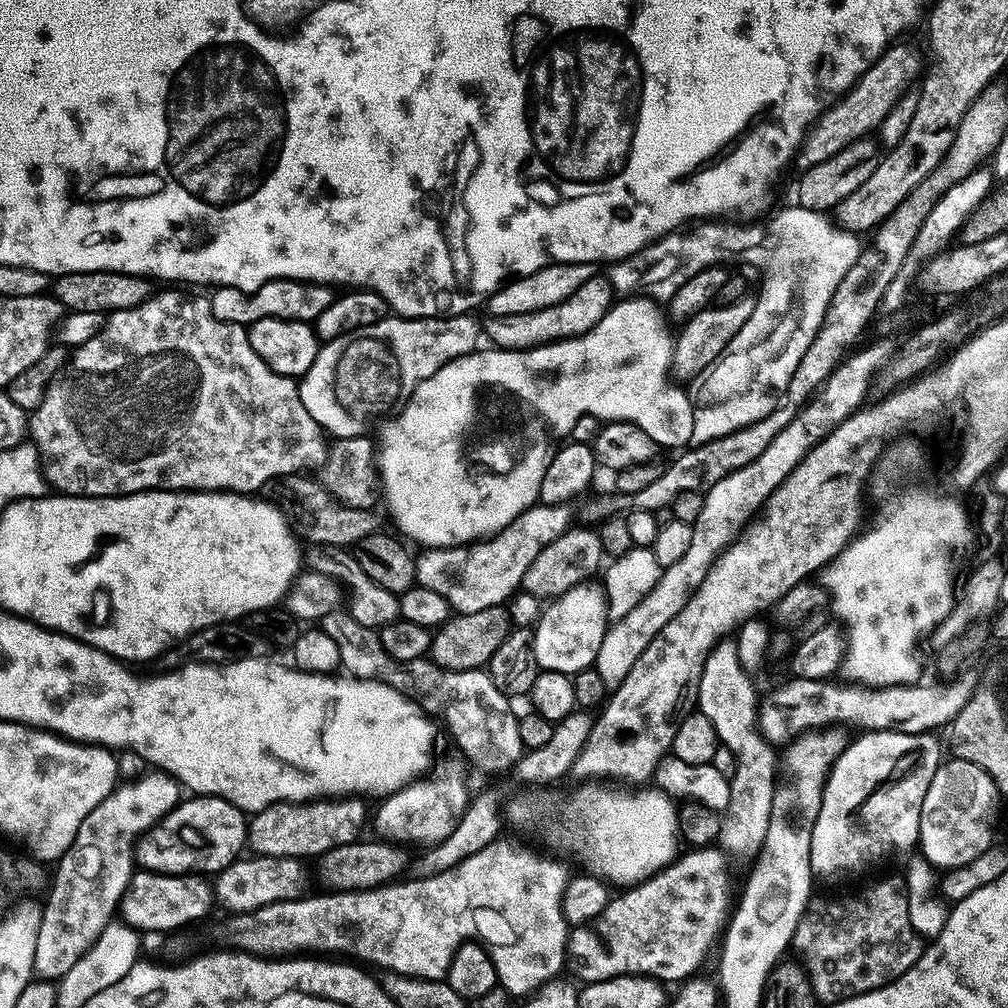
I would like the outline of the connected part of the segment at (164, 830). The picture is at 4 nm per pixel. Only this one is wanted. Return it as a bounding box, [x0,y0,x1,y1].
[134,795,248,876]

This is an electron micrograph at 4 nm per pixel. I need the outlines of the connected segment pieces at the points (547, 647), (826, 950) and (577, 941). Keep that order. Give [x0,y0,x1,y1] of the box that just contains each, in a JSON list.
[[532,582,610,674],[791,879,922,1006],[566,846,730,984]]

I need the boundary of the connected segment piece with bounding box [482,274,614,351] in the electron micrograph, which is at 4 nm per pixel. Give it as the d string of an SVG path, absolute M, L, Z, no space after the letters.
M597 274L578 288L566 301L538 311L487 317L482 330L493 347L503 348L505 351L528 351L531 348L539 348L542 345L555 343L557 340L572 339L589 332L601 321L613 302L612 284L603 275Z

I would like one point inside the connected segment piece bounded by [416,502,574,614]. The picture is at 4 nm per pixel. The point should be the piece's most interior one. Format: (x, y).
(488, 574)

